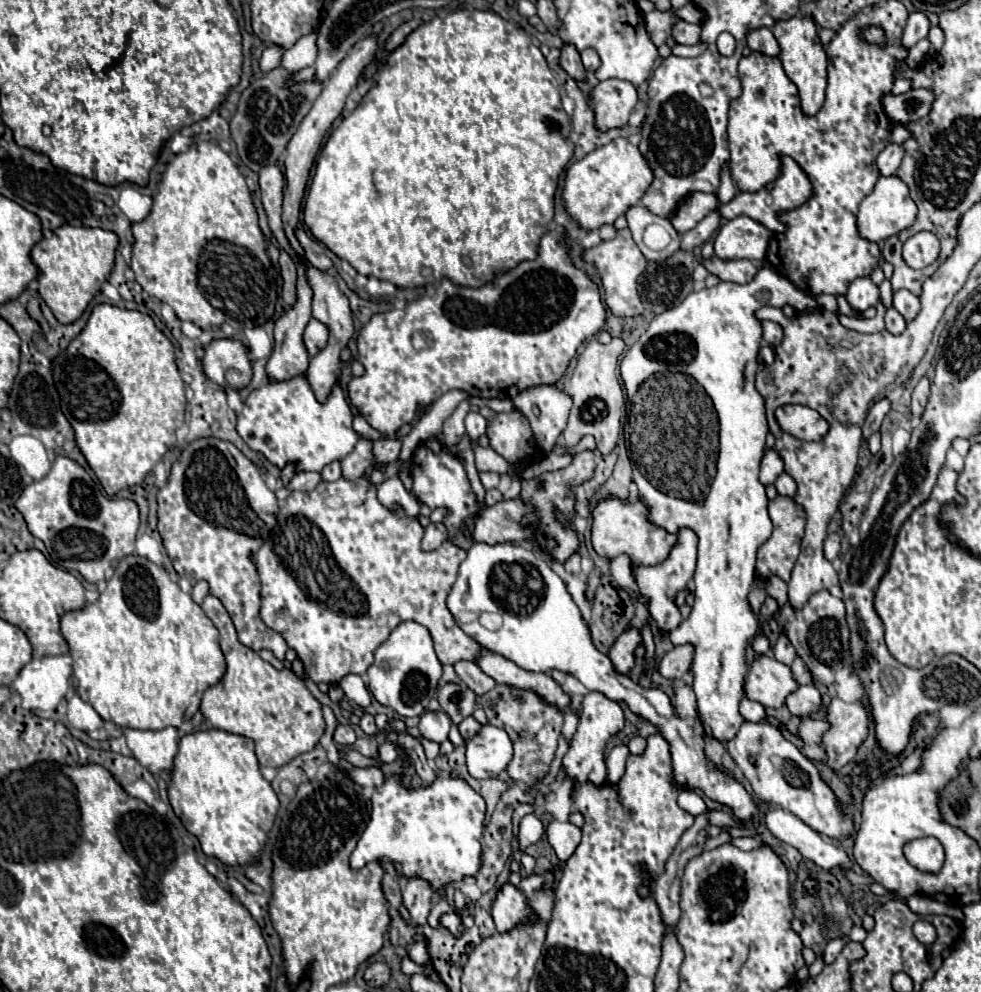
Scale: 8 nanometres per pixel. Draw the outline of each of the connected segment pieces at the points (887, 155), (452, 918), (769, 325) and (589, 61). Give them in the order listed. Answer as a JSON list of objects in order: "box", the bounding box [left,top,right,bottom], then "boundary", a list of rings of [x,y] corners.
[{"box":[877,144,905,176],"boundary":[[[889,144],[889,146],[877,156],[877,166],[879,166],[881,174],[883,174],[883,176],[895,174],[895,170],[899,168],[899,164],[901,164],[901,160],[903,160],[903,154],[905,154],[905,150],[903,150],[901,144]]]},{"box":[441,912,465,934],"boundary":[[[451,912],[451,914],[445,914],[445,916],[441,916],[441,924],[445,926],[445,928],[449,928],[449,932],[453,932],[453,934],[461,934],[465,928],[461,926],[461,914],[457,914],[457,912]]]},{"box":[761,320,783,346],"boundary":[[[763,320],[761,322],[763,326],[763,340],[771,346],[777,346],[781,340],[783,340],[783,328],[775,322],[769,322],[769,320]]]},{"box":[581,48,601,72],"boundary":[[[593,48],[583,50],[581,52],[581,60],[583,60],[583,66],[585,66],[587,72],[595,72],[601,66],[601,58],[599,58],[599,54]]]}]

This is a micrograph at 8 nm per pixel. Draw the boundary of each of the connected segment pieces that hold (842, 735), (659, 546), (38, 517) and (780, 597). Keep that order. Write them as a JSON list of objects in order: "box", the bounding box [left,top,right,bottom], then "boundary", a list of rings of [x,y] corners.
[{"box":[823,698,869,772],"boundary":[[[833,698],[827,708],[827,722],[831,724],[823,736],[829,756],[827,766],[837,772],[857,756],[859,746],[867,740],[869,714],[861,700],[843,702],[841,698]]]},{"box":[591,496,677,566],"boundary":[[[607,496],[597,502],[593,508],[593,526],[591,526],[591,544],[593,550],[607,560],[613,560],[619,554],[627,554],[631,560],[631,566],[657,566],[661,564],[667,556],[669,550],[677,544],[677,534],[669,534],[667,530],[661,530],[661,526],[653,526],[647,518],[649,510],[641,498],[635,502],[621,500]]]},{"box":[15,456,139,584],"boundary":[[[57,456],[51,472],[43,480],[29,484],[15,506],[25,516],[29,532],[43,540],[51,564],[63,570],[77,570],[91,584],[105,578],[113,560],[121,560],[135,550],[135,534],[139,530],[137,504],[105,496],[101,486],[71,458]]]},{"box":[765,576,787,608],"boundary":[[[771,576],[771,578],[767,580],[765,590],[767,590],[767,594],[769,594],[771,598],[775,598],[775,600],[777,600],[779,608],[781,608],[781,606],[787,602],[787,584],[785,584],[781,578]]]}]

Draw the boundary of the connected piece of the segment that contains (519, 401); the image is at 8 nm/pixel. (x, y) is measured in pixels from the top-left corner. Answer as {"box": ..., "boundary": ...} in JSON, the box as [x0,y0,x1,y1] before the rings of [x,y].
{"box":[513,386,573,452],"boundary":[[[537,386],[519,392],[513,398],[513,404],[529,420],[537,448],[543,452],[553,450],[567,426],[567,416],[573,404],[571,398],[555,386]]]}

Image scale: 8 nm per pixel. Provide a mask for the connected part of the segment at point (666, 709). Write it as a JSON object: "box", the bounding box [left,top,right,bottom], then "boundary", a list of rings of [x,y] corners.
{"box":[447,542,757,820],"boundary":[[[473,542],[473,546],[467,550],[467,558],[459,566],[459,576],[447,598],[447,608],[455,618],[459,618],[459,612],[463,610],[473,614],[503,614],[505,622],[497,632],[483,628],[479,622],[459,622],[459,626],[483,648],[513,660],[523,670],[549,672],[555,668],[575,676],[589,690],[603,692],[607,698],[617,702],[627,702],[635,714],[653,722],[667,738],[671,746],[675,780],[679,786],[703,790],[711,800],[733,808],[733,814],[741,820],[755,818],[757,806],[749,792],[723,770],[709,770],[703,752],[703,738],[695,736],[691,730],[693,720],[679,718],[667,694],[659,688],[641,688],[631,678],[617,674],[613,670],[611,660],[593,646],[589,626],[581,618],[581,612],[573,602],[571,594],[567,592],[565,582],[549,568],[543,558],[537,558],[533,550],[523,548],[515,542],[499,542],[493,546]]]}

